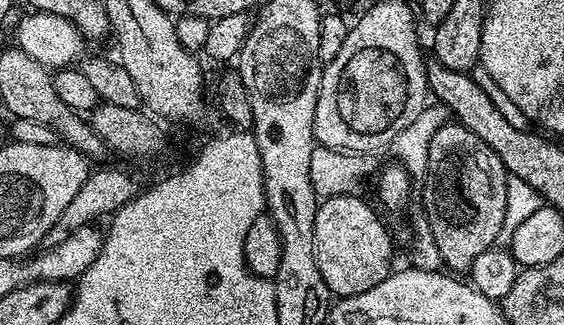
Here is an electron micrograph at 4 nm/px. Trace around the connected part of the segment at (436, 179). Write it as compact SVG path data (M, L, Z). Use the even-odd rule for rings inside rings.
M455 120L444 123L430 140L428 149L428 167L424 169L424 214L428 231L434 236L434 244L440 253L440 261L449 271L471 271L474 260L482 256L482 252L493 249L497 245L496 237L500 229L505 229L508 216L508 169L498 160L498 152L490 148L470 128L460 125Z

